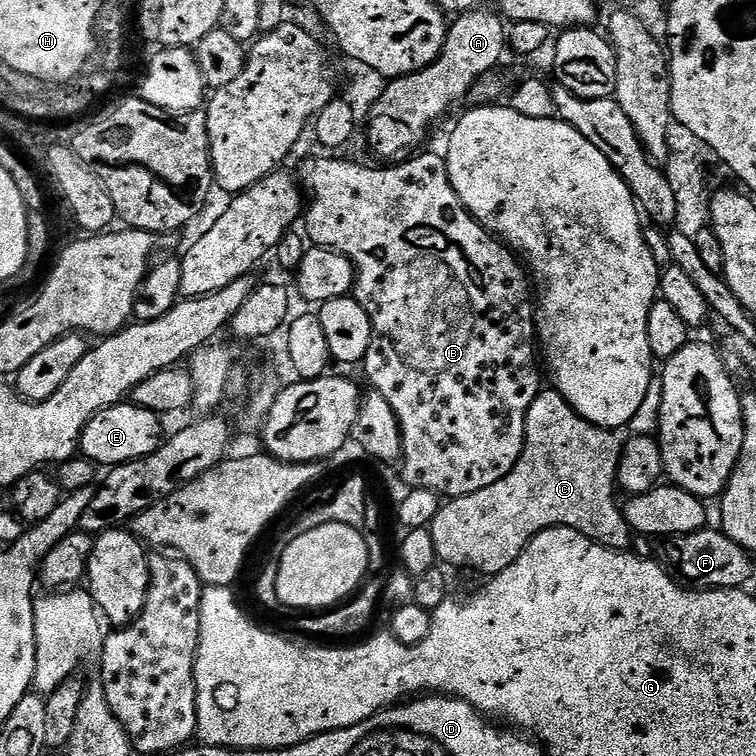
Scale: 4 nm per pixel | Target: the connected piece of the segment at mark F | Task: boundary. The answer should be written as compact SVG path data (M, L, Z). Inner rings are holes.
M705 526L691 532L690 534L678 534L677 536L665 536L659 541L660 544L654 553L657 564L662 566L662 570L676 584L689 590L707 590L709 588L744 588L752 580L752 561L754 556L737 542L727 537L719 527Z

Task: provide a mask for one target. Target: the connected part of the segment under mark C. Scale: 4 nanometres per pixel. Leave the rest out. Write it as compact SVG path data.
M541 390L528 408L524 449L514 470L510 470L506 478L494 482L494 486L486 486L486 490L449 499L433 518L430 531L437 557L445 565L469 568L472 572L481 572L484 578L491 578L517 560L539 532L551 528L573 528L615 552L625 551L629 547L627 544L634 539L634 533L626 522L621 501L616 501L616 471L622 447L616 436L615 431L599 428L579 416L560 392Z

